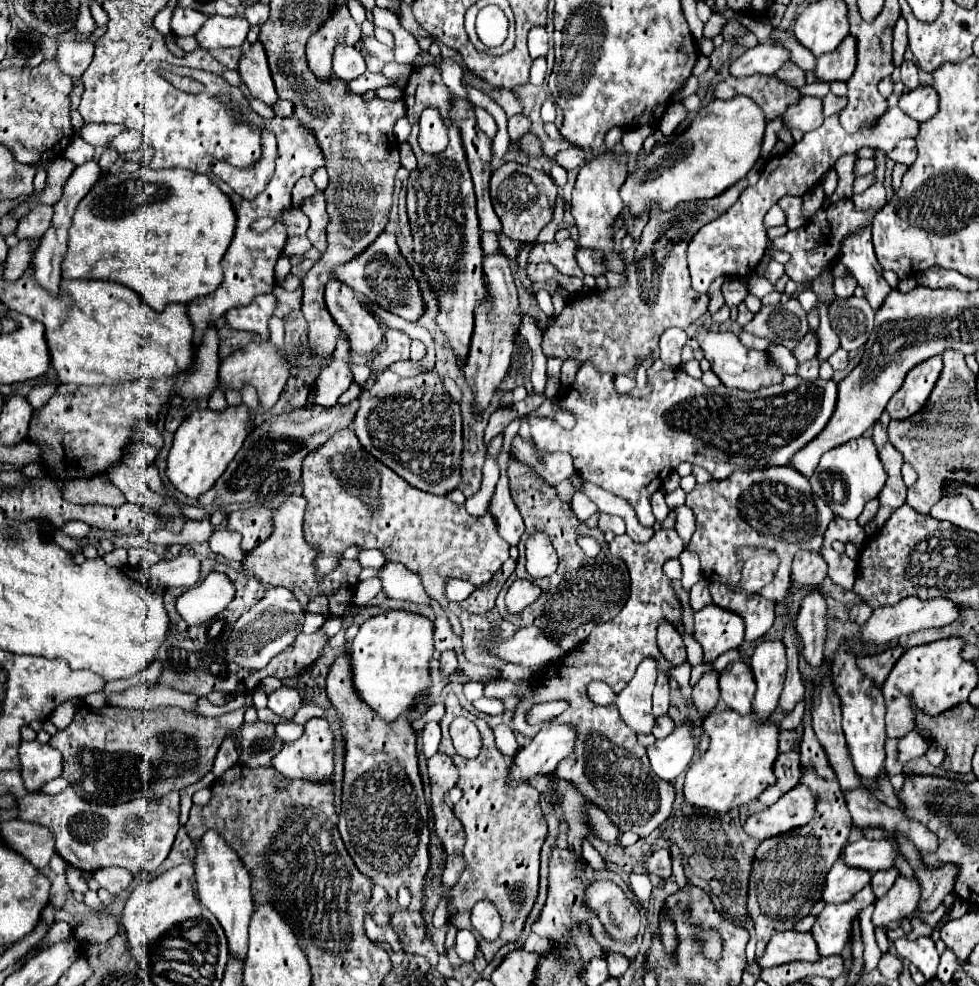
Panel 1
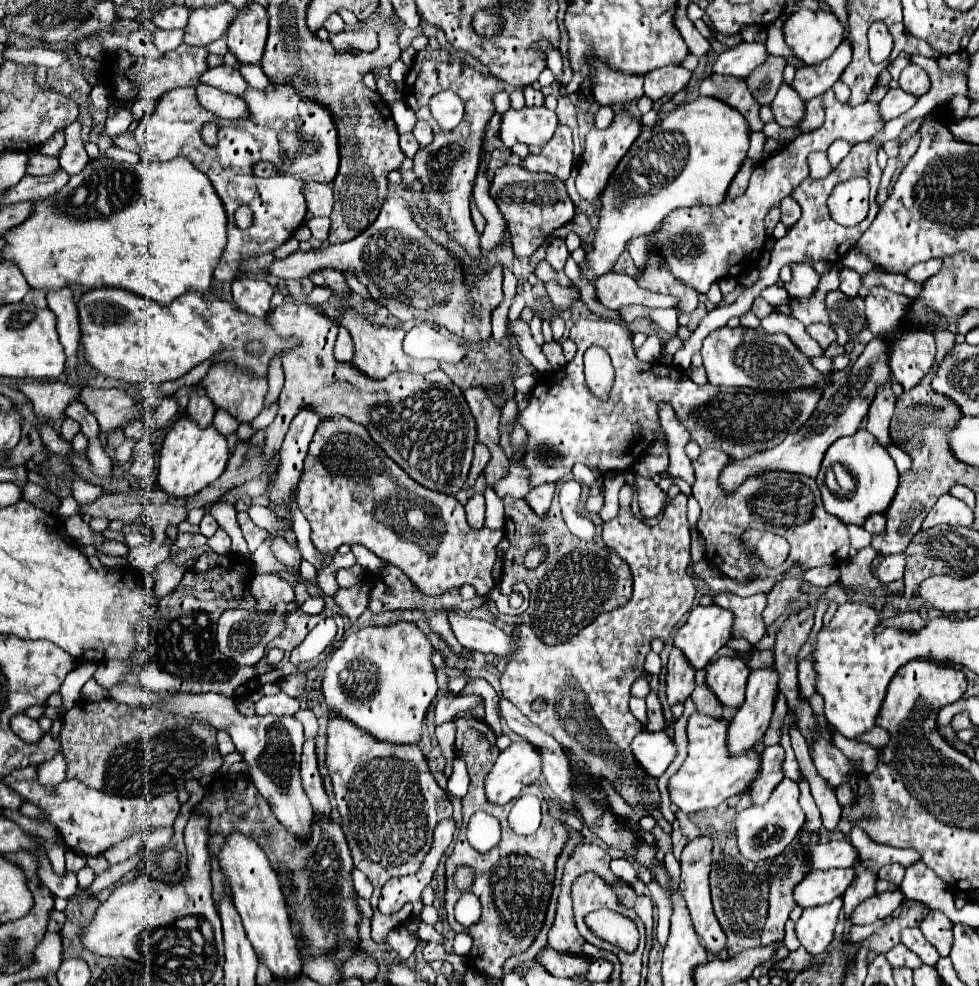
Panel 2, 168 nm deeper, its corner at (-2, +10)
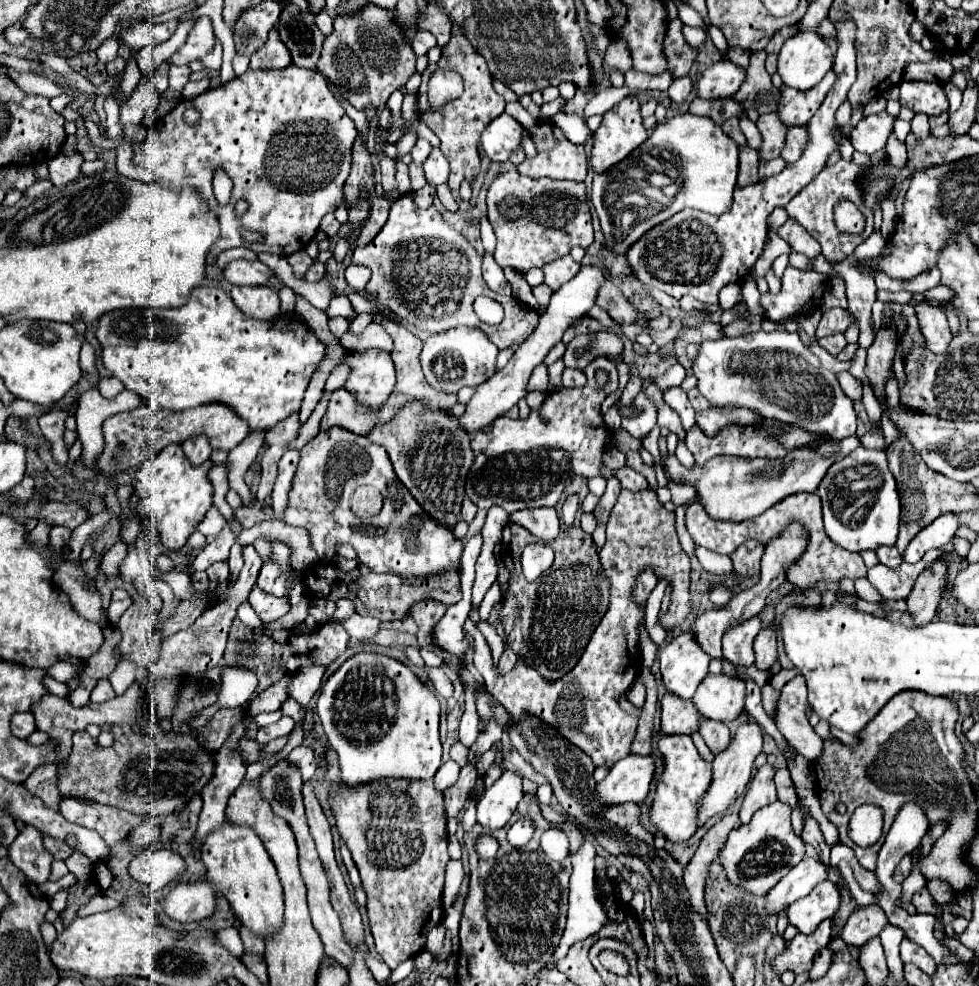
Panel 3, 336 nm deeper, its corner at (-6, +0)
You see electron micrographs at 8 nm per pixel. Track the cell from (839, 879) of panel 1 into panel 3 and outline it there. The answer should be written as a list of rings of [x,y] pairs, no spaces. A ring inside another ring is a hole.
[[[823,881],[815,885],[815,889],[803,897],[801,901],[795,901],[787,909],[787,921],[789,925],[797,927],[801,933],[809,935],[817,929],[817,925],[823,919],[829,919],[837,913],[841,905],[841,895],[837,891],[837,885]]]

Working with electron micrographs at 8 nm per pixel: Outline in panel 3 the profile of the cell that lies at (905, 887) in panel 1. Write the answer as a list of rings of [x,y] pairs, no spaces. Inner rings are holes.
[[[873,905],[873,907],[857,907],[847,923],[841,929],[841,939],[847,945],[865,945],[865,941],[869,941],[869,937],[879,935],[879,931],[887,925],[887,917],[883,913],[881,907]]]

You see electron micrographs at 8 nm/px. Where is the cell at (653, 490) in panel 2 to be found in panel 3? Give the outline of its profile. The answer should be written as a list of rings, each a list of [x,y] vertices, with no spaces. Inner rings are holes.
[[[601,467],[601,475],[605,479],[619,479],[621,483],[621,489],[629,489],[629,491],[639,491],[639,489],[645,489],[647,487],[647,481],[643,475],[639,475],[637,471],[629,469],[629,467],[623,467],[623,469],[617,469],[617,471],[609,471],[607,467]]]

